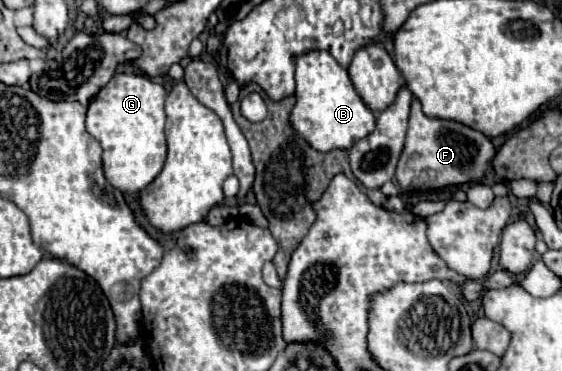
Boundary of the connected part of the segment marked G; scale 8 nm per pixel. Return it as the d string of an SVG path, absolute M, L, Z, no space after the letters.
M120 73L92 99L86 117L86 131L102 145L104 175L124 193L144 191L162 171L166 161L166 91L144 75Z

